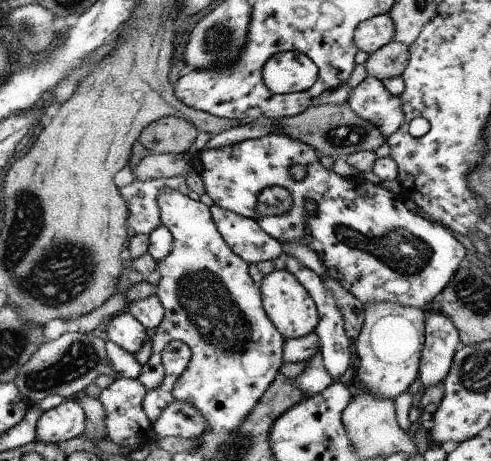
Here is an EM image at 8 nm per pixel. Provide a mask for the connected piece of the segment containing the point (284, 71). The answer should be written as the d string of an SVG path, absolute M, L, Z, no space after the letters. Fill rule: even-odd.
M290 51L277 53L266 61L262 75L270 93L294 94L311 88L318 71L306 54Z

